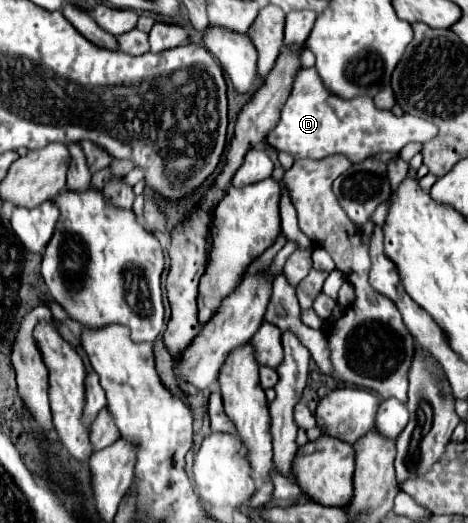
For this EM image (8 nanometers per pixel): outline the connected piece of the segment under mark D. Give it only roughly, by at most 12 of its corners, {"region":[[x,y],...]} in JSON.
{"region":[[299,69],[273,149],[351,163],[425,143],[437,127],[373,99],[337,99]]}

